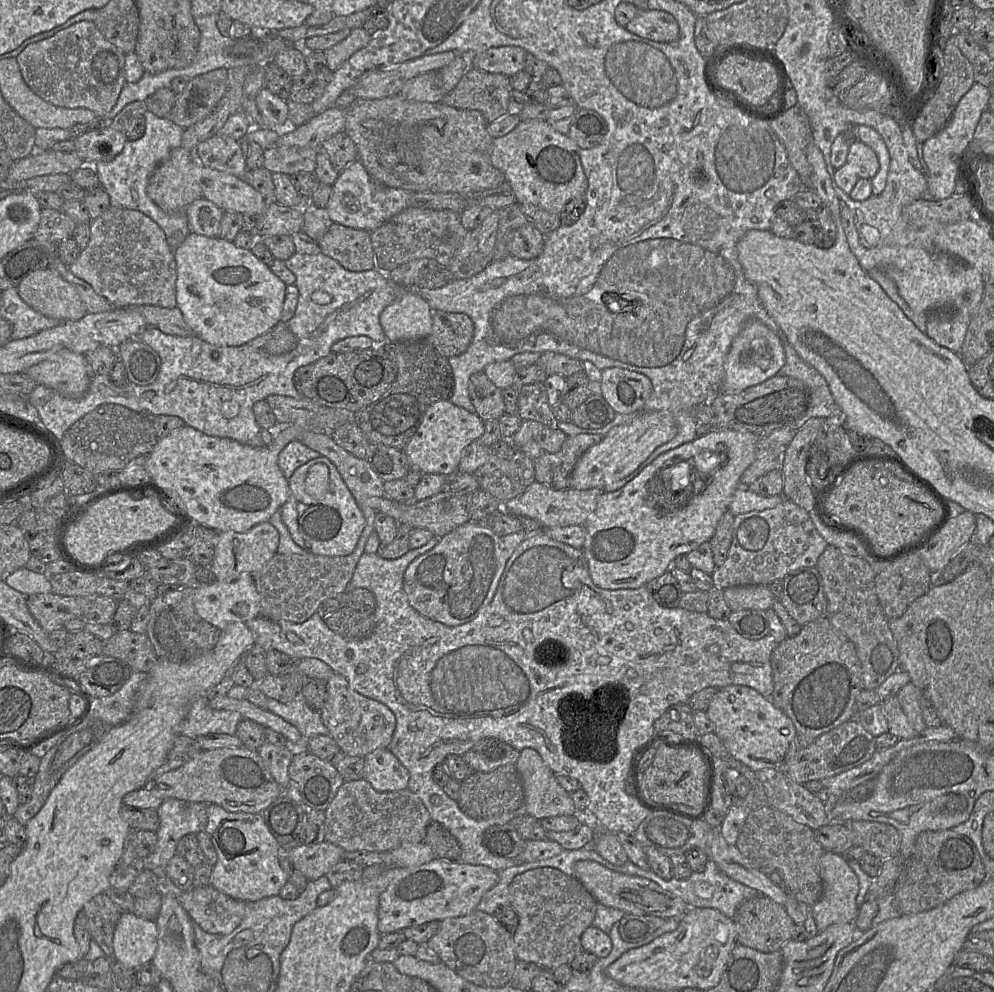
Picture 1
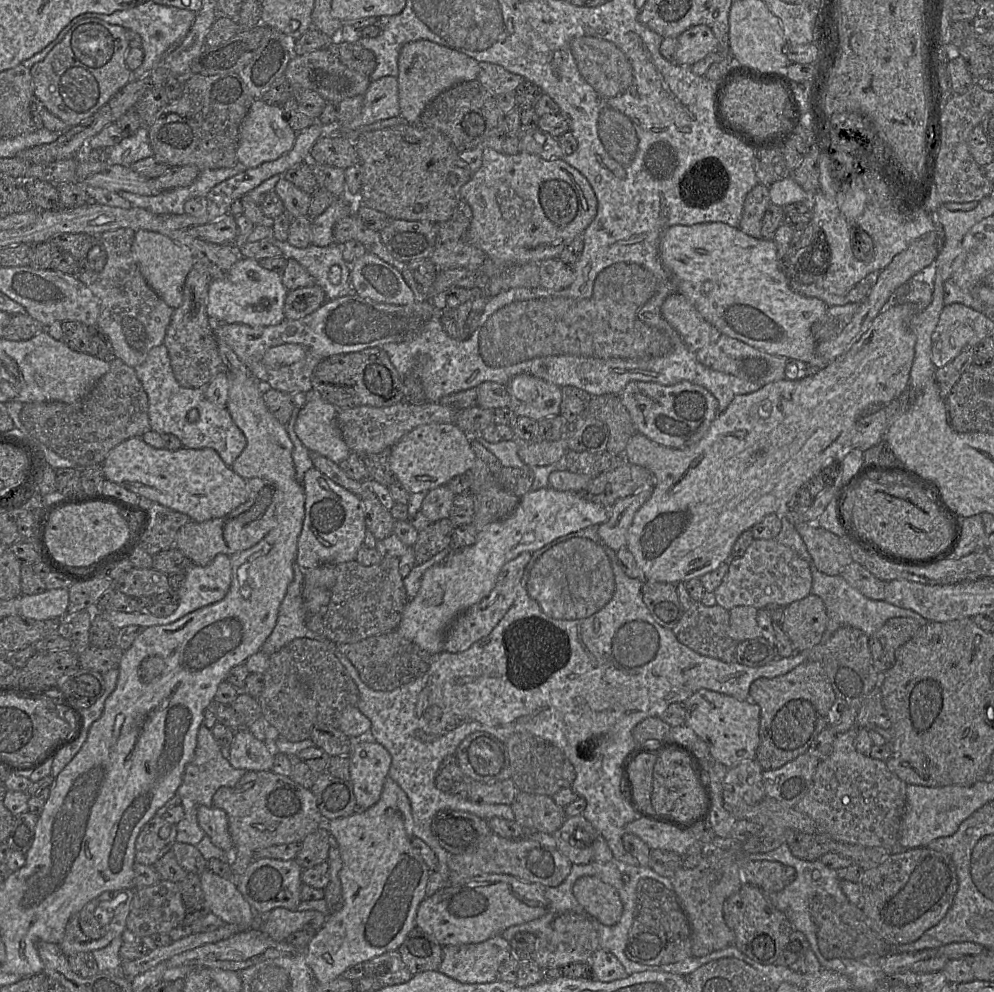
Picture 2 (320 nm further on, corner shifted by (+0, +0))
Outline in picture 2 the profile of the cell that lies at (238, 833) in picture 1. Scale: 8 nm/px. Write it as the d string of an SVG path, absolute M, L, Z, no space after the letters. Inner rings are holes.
M201 805L197 810L197 818L212 843L232 855L234 845L229 832L227 813L214 806Z

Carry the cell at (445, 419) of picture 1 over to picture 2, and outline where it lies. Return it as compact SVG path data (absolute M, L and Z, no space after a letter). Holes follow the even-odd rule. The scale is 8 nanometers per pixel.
M429 423L415 427L391 449L390 467L395 478L411 494L428 493L448 484L454 477L469 471L476 456L471 447L471 436L454 423Z

